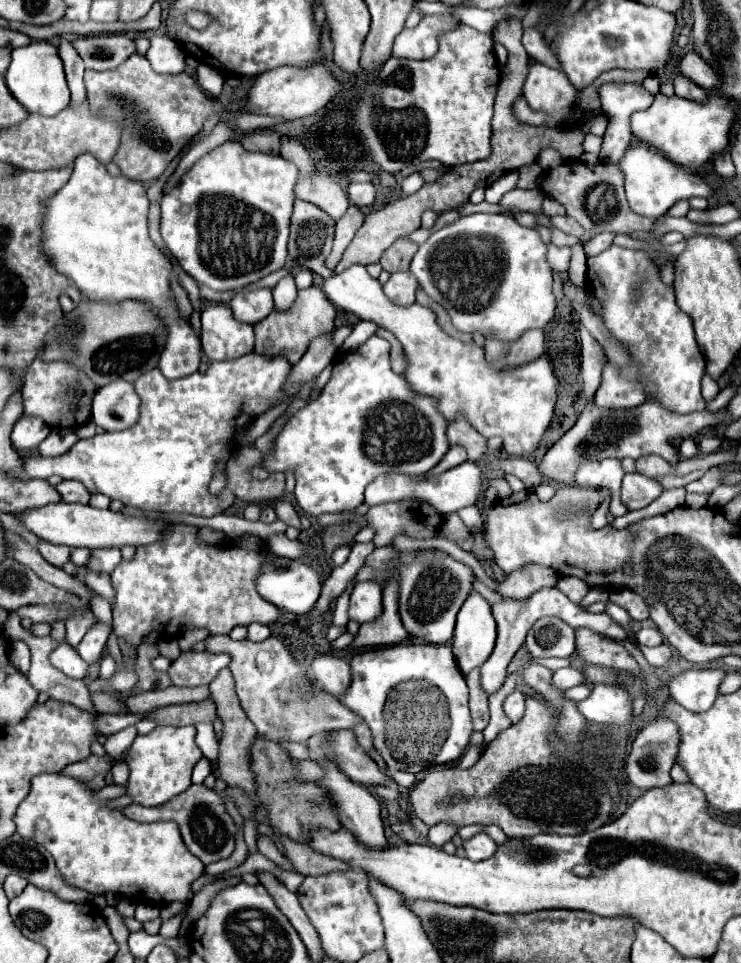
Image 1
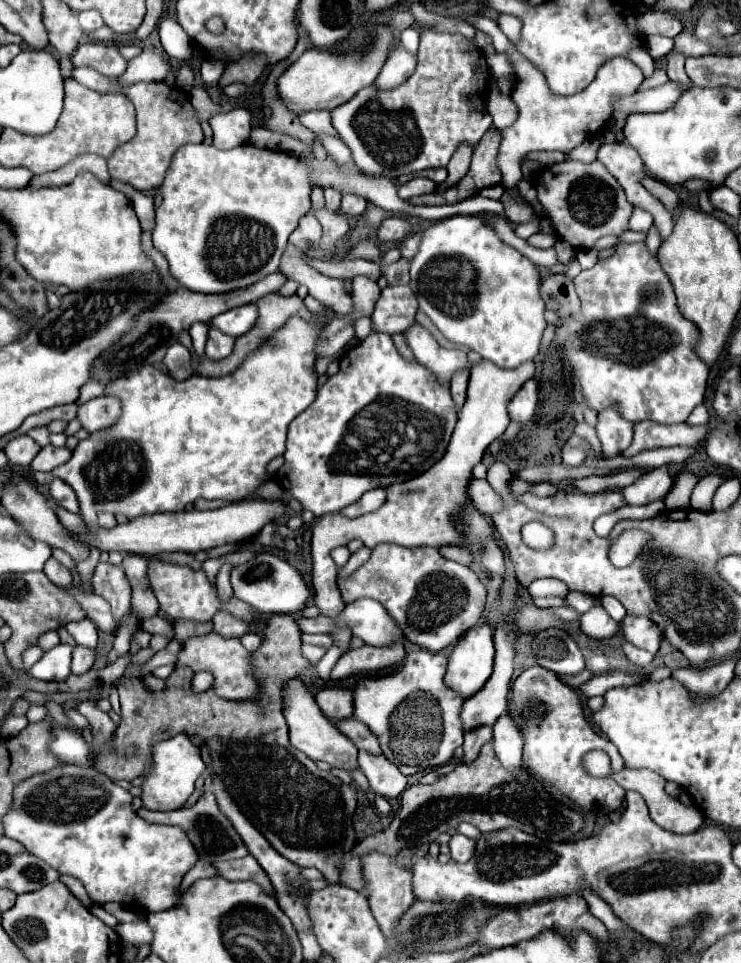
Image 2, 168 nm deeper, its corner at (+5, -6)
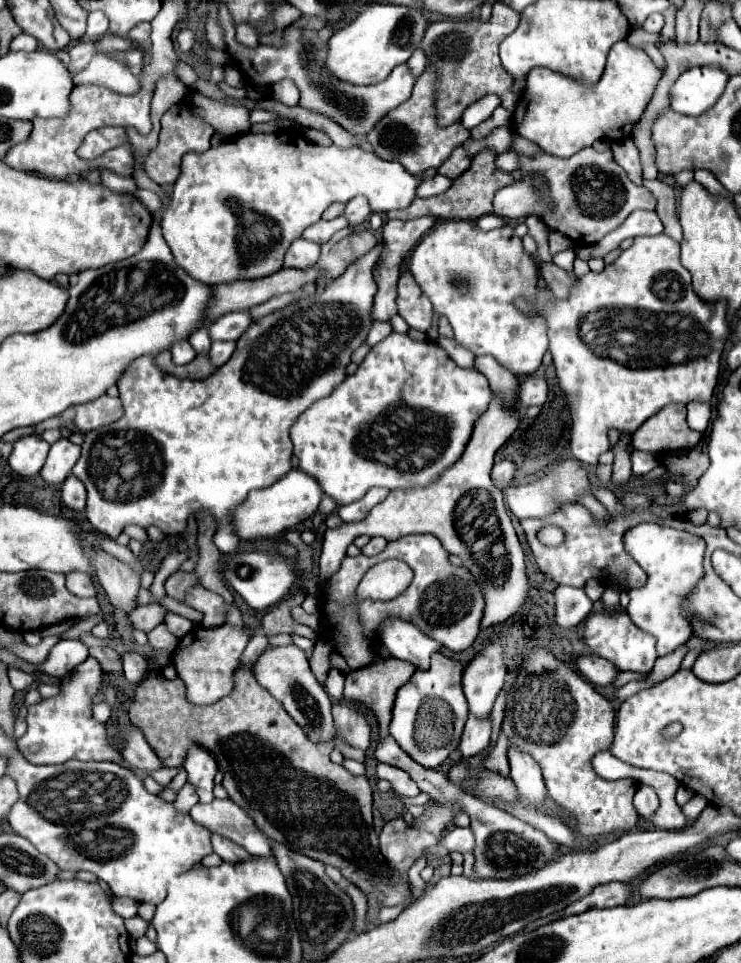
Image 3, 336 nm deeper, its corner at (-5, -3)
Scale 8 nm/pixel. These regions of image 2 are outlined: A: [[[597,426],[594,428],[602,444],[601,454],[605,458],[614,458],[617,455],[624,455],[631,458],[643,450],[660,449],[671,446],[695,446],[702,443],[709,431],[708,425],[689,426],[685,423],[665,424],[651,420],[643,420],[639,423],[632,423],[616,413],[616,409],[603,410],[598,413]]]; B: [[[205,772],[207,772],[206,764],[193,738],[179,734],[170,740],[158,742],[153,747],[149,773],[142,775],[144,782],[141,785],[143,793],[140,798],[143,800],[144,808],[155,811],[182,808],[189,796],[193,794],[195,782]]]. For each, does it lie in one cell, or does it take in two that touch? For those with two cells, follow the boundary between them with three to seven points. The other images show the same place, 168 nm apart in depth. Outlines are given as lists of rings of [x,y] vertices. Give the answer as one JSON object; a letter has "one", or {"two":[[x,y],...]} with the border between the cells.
{"A":{"two":[[634,423],[632,426],[633,435],[630,443],[623,451],[624,454]]},"B":"one"}

